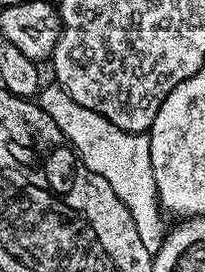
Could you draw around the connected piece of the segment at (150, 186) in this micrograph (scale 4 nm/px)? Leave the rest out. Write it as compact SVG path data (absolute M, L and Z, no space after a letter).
M56 84L42 85L39 91L39 104L55 124L63 132L66 143L77 151L81 163L91 172L103 176L107 184L123 200L123 204L131 212L131 220L135 220L135 228L139 228L139 240L156 252L161 246L167 226L161 223L163 211L157 200L155 176L151 172L151 144L148 133L132 134L123 128L115 128L111 120L99 116L91 108L83 108L69 93Z

